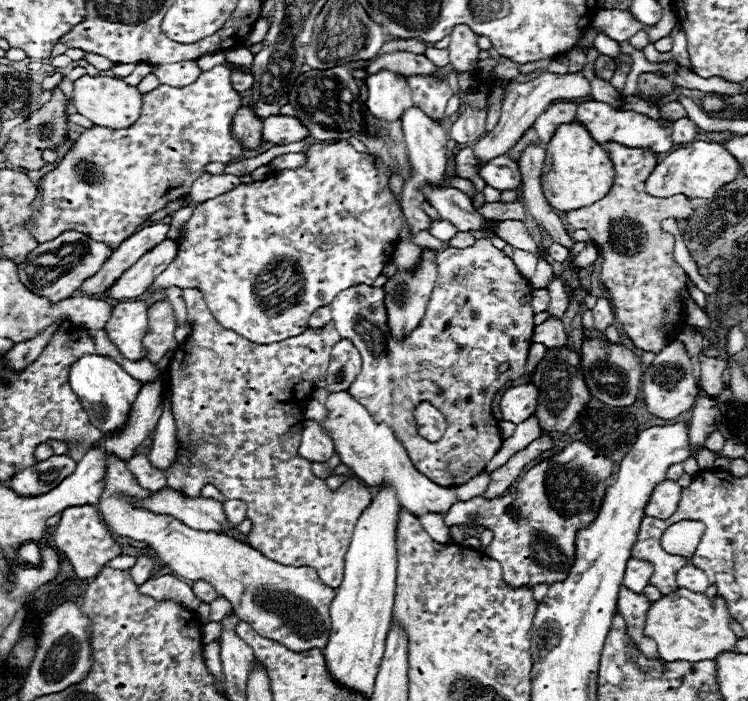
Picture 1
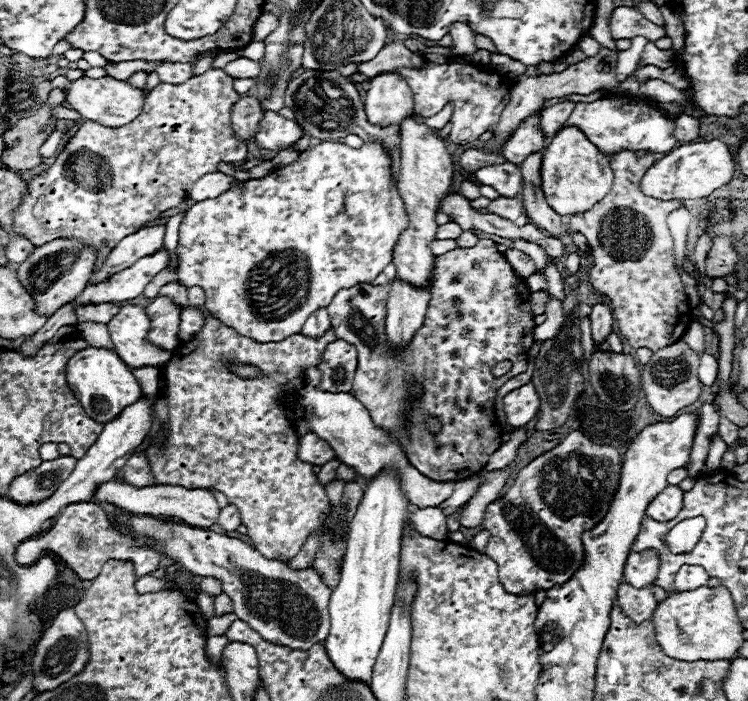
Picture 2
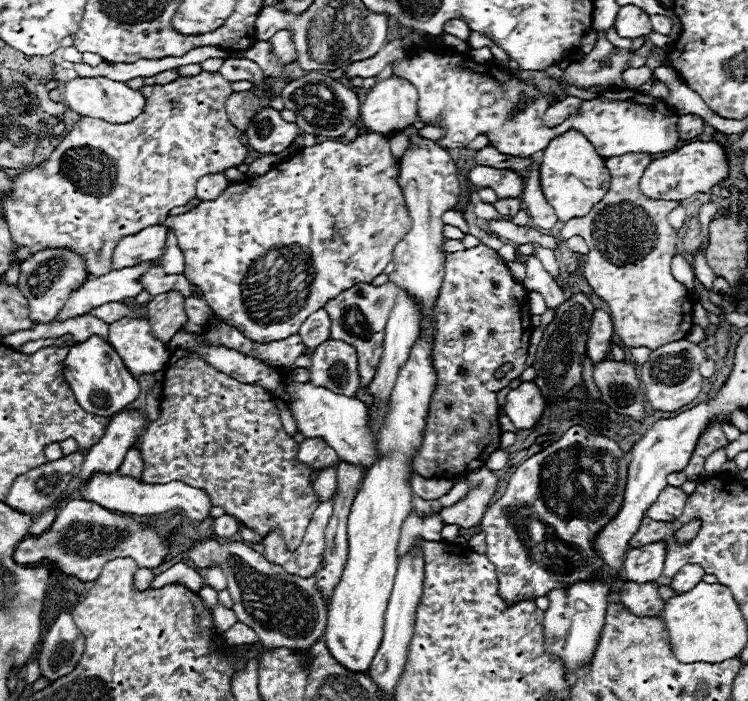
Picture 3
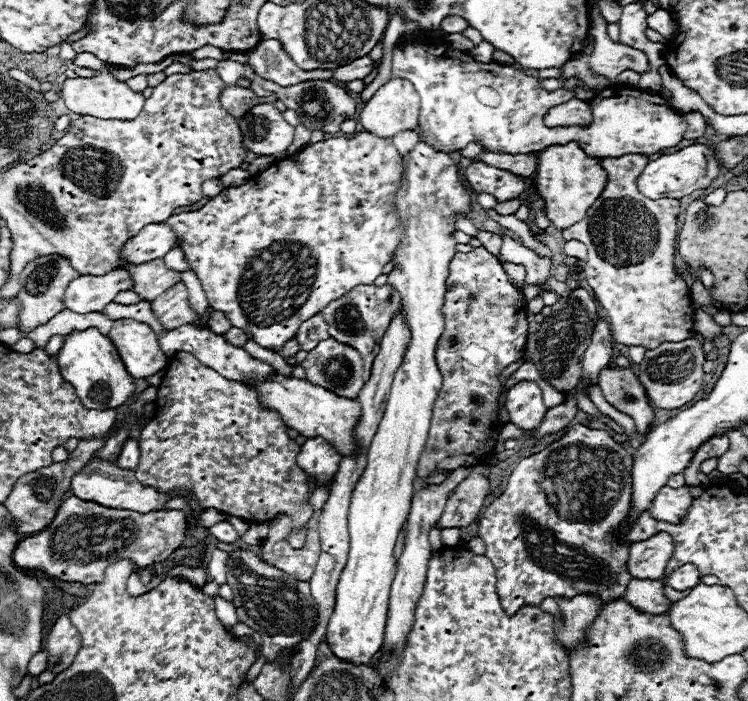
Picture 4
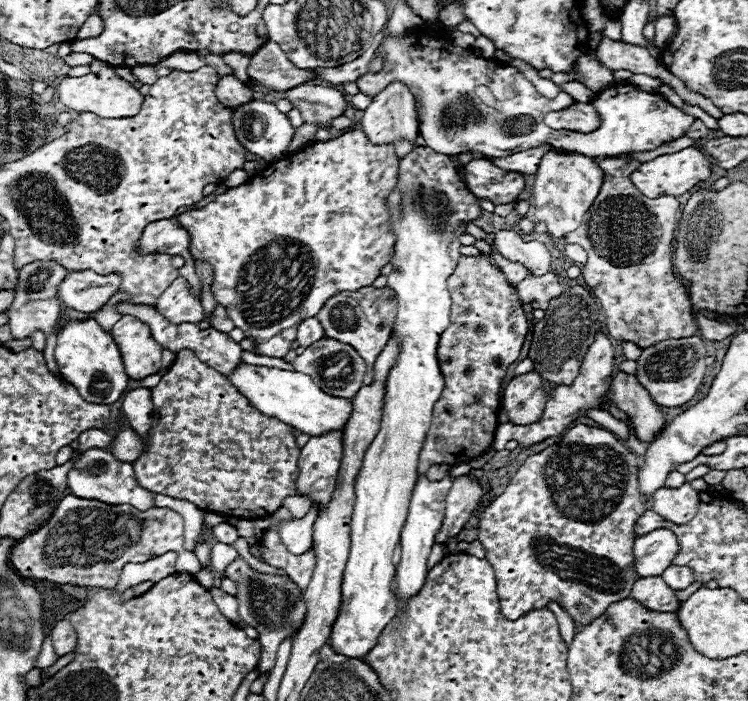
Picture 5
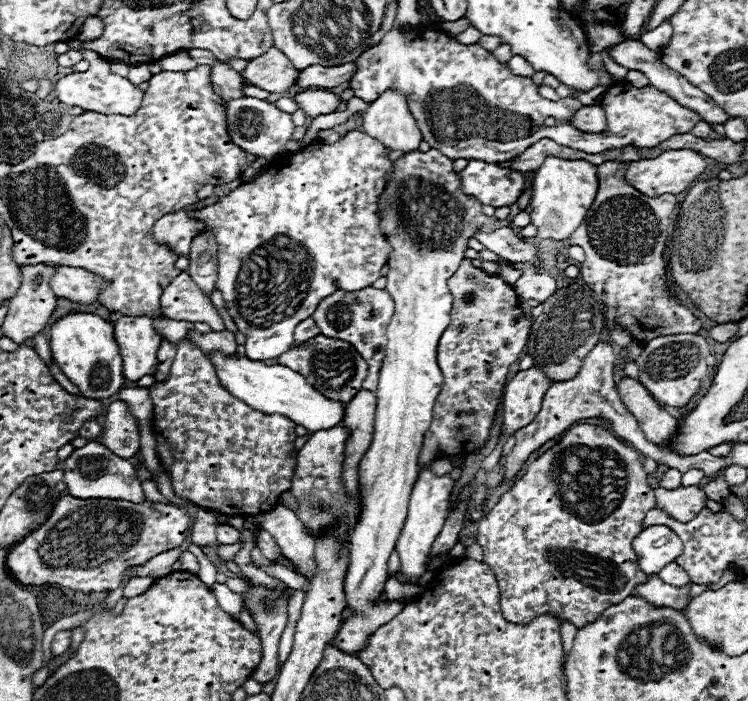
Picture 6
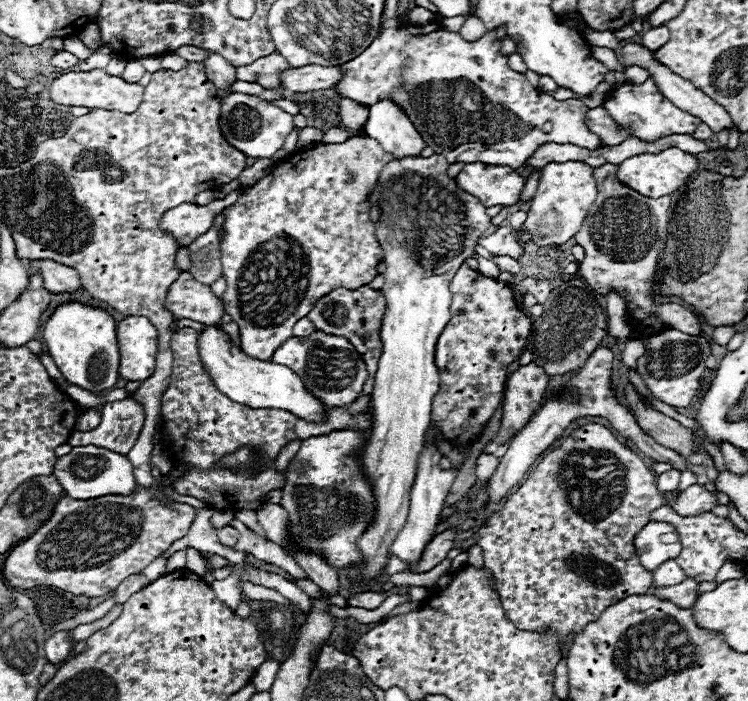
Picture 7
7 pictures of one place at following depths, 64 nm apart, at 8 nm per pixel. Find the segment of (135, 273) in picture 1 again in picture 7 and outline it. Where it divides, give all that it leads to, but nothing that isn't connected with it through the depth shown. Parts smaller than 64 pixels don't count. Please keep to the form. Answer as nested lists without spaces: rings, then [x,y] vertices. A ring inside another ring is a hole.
[[[40,260],[40,262],[30,262],[34,270],[40,270],[44,274],[44,288],[60,294],[60,292],[78,292],[82,288],[80,276],[74,268],[52,262],[52,260]]]

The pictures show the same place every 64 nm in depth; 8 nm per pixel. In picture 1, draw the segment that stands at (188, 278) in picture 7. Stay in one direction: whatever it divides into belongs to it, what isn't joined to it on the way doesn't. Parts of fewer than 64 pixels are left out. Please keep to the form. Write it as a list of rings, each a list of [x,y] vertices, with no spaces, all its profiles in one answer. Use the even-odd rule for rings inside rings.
[[[156,302],[154,306],[148,308],[148,332],[142,340],[142,346],[146,350],[146,360],[152,364],[158,364],[160,358],[178,346],[176,338],[176,324],[174,324],[174,312],[172,306],[164,302]]]

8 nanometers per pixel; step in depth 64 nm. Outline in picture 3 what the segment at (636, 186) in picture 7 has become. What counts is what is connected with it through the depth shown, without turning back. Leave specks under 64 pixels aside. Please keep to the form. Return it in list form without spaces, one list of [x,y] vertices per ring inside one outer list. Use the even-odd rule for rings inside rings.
[[[690,142],[680,146],[648,164],[640,178],[640,192],[654,200],[686,200],[698,192],[710,192],[712,186],[726,180],[730,174],[730,162],[726,156],[726,148],[720,142]]]

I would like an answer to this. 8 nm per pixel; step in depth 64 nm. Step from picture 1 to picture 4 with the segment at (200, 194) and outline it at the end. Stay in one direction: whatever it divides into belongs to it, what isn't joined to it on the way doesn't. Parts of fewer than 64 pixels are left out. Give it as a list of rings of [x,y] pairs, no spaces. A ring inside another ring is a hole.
[[[212,178],[212,180],[206,180],[206,182],[202,184],[202,192],[204,192],[204,196],[208,196],[208,198],[218,196],[222,190],[224,190],[224,184],[222,184],[220,178]]]

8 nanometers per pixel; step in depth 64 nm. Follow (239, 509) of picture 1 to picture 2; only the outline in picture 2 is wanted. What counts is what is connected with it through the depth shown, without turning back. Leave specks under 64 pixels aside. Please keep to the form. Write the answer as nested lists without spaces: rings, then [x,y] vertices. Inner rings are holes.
[[[228,504],[226,508],[222,508],[220,518],[218,518],[218,526],[222,526],[222,528],[228,530],[228,532],[232,532],[232,530],[236,530],[240,524],[242,524],[242,518],[240,518],[240,512],[238,512],[236,506]]]

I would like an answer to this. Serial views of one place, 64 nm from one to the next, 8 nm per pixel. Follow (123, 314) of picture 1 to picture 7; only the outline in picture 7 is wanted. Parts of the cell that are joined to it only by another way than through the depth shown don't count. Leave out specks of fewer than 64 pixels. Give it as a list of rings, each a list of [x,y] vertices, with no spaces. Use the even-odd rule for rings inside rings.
[[[146,316],[122,318],[116,326],[120,346],[120,378],[146,380],[156,370],[158,332]]]

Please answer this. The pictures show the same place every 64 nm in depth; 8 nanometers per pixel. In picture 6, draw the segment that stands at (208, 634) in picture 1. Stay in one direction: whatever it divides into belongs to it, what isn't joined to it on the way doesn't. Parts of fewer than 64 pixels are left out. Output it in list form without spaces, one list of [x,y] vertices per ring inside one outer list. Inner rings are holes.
[[[212,584],[210,590],[212,590],[218,606],[220,606],[226,614],[230,614],[232,618],[238,618],[238,616],[240,616],[240,610],[242,610],[242,596],[240,596],[240,594],[230,592],[230,590],[226,588],[226,584]]]

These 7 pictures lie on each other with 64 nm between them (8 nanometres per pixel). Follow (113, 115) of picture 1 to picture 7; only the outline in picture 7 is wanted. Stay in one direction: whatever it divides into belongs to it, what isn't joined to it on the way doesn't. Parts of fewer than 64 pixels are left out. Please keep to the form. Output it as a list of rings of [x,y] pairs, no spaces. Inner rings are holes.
[[[70,36],[63,40],[64,50],[76,55],[79,59],[86,59],[92,55],[93,51],[87,48],[78,36]],[[94,68],[90,72],[68,72],[58,76],[50,84],[50,100],[56,104],[64,106],[86,106],[90,110],[102,108],[102,110],[118,110],[124,114],[132,114],[140,102],[142,102],[142,92],[144,86],[140,84],[130,84],[118,76],[110,76],[102,68]]]

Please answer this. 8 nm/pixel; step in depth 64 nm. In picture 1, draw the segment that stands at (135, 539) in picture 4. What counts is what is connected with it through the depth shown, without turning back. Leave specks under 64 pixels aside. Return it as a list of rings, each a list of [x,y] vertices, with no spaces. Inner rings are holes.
[[[92,504],[66,508],[52,538],[54,538],[54,548],[66,554],[78,578],[96,578],[102,564],[106,564],[108,560],[120,554],[118,542],[112,538],[112,532],[106,528],[106,524],[98,518],[98,510]],[[28,542],[28,544],[24,544],[20,550],[18,550],[18,556],[24,560],[24,562],[28,562],[28,564],[38,564],[38,544],[36,542]],[[138,556],[136,558],[136,566],[132,568],[132,578],[134,578],[136,586],[142,586],[150,578],[154,564],[156,564],[156,560],[152,556]]]

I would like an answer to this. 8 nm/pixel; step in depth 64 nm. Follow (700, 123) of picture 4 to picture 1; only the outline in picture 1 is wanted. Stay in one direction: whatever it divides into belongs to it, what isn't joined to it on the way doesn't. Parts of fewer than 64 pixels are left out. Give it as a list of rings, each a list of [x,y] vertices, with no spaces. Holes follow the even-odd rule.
[[[680,118],[672,124],[672,142],[674,146],[678,144],[688,144],[692,142],[696,136],[696,124],[688,118]]]

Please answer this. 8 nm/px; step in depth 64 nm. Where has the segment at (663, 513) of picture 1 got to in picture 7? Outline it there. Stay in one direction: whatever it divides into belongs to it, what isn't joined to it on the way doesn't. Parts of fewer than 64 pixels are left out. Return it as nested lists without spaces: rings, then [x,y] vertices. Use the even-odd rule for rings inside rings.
[[[692,484],[688,490],[682,490],[676,498],[672,494],[662,494],[664,504],[670,506],[678,516],[698,516],[702,512],[710,512],[718,502],[714,494],[710,494],[704,486]]]

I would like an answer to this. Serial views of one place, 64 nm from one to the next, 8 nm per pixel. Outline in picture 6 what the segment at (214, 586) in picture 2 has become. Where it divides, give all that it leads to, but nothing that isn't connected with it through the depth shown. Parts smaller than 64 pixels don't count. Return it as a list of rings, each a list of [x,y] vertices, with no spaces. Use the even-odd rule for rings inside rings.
[[[236,542],[236,544],[232,544],[232,546],[224,546],[224,544],[220,544],[220,546],[216,548],[218,562],[220,562],[220,564],[226,564],[226,562],[234,560],[234,556],[238,554],[240,548],[242,548],[242,542]]]

